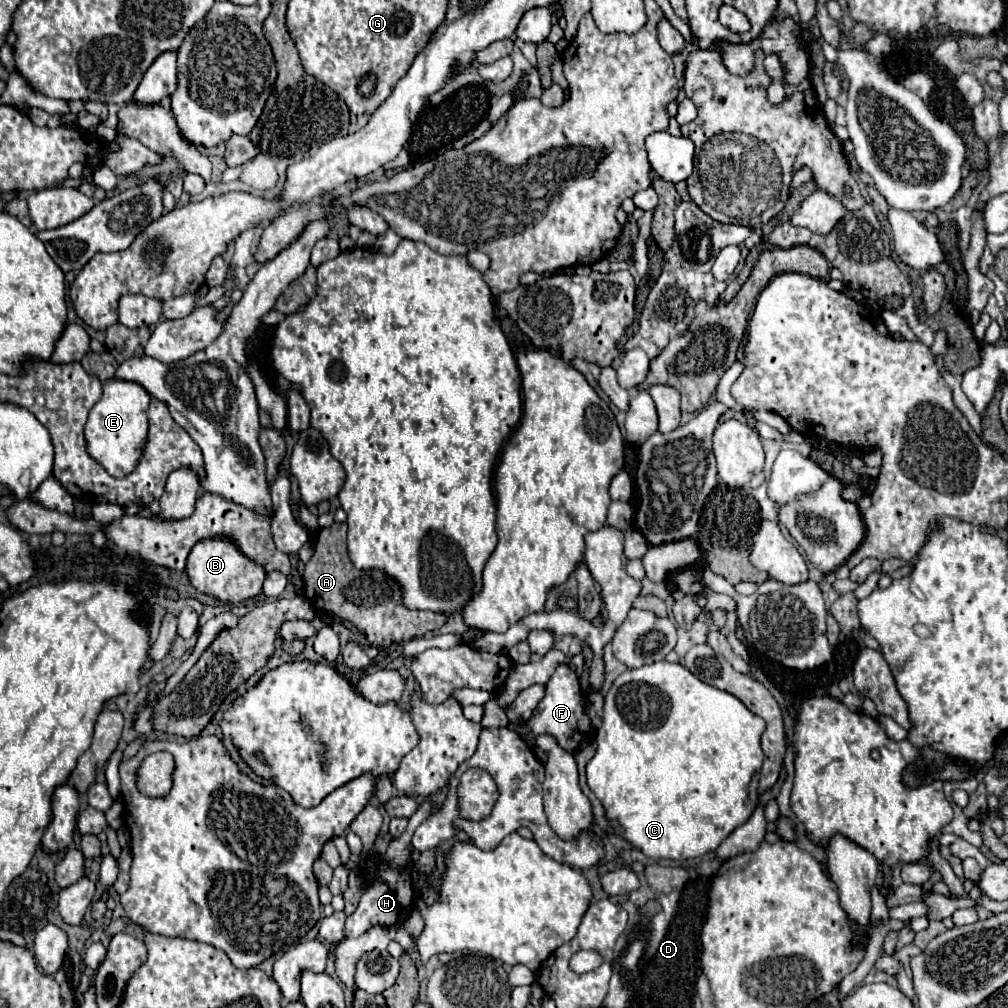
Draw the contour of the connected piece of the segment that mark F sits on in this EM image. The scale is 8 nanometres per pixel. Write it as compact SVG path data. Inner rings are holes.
M560 664L556 668L556 672L552 674L552 678L546 684L546 696L540 700L540 704L536 706L534 714L530 716L530 720L526 724L534 736L548 734L560 744L560 748L564 748L568 752L578 750L584 736L590 732L590 720L584 710L584 697L579 678L568 664Z

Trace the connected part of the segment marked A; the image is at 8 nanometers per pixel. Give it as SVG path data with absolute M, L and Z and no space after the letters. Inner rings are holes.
M334 522L330 528L320 530L314 554L308 560L302 578L304 596L312 602L312 606L318 606L320 610L336 614L344 622L354 624L358 634L362 634L366 638L366 644L370 646L390 646L390 642L408 642L416 636L424 636L426 632L438 630L446 622L444 614L404 608L398 584L382 572L364 572L354 568L346 552L346 524Z

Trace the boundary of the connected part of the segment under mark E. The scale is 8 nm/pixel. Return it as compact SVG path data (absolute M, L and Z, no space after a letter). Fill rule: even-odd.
M112 378L104 384L102 398L90 410L84 432L88 452L94 460L100 460L100 464L104 464L104 468L116 478L132 472L136 460L140 460L140 452L148 434L148 404L150 394L140 384Z

